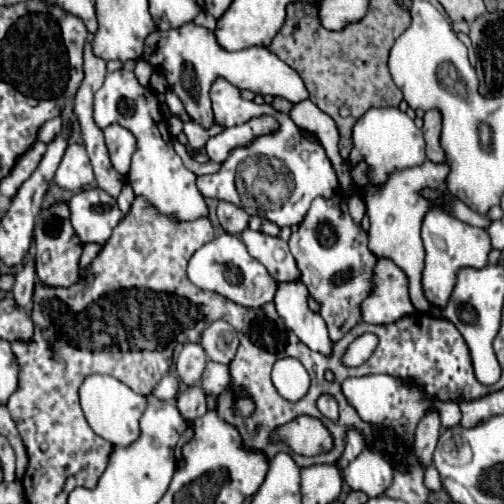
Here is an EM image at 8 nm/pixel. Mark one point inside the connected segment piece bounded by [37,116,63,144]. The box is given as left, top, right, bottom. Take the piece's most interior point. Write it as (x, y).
(47, 132)

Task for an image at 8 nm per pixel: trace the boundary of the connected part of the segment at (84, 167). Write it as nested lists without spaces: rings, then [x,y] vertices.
[[[69,144],[55,174],[55,182],[71,192],[79,192],[95,182],[93,168],[83,144]]]

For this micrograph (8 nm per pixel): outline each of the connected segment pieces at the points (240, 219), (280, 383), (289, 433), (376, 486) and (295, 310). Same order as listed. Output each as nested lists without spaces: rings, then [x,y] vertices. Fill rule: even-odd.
[[[219,202],[217,216],[219,216],[221,226],[229,234],[243,232],[247,228],[247,222],[249,222],[249,214],[243,208],[237,208],[235,204],[229,204],[229,202]]]
[[[283,358],[277,360],[273,366],[273,386],[277,388],[277,392],[291,402],[301,400],[301,396],[305,396],[305,392],[309,390],[309,374],[303,368],[303,364],[295,358]]]
[[[299,416],[285,426],[279,426],[271,440],[287,442],[297,454],[315,456],[321,452],[331,450],[331,436],[327,428],[311,416]]]
[[[365,448],[343,470],[343,478],[351,490],[365,492],[369,498],[381,496],[393,482],[391,464],[373,448]]]
[[[281,282],[275,294],[275,306],[285,326],[297,334],[297,338],[311,350],[331,356],[331,340],[323,318],[307,308],[307,288],[295,282]]]

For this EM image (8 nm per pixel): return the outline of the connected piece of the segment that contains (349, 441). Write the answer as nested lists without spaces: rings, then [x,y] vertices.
[[[349,428],[347,436],[345,436],[345,452],[343,452],[343,456],[347,456],[349,460],[353,460],[353,454],[361,452],[363,444],[365,444],[365,440],[363,440],[361,432],[357,432],[355,428]]]

